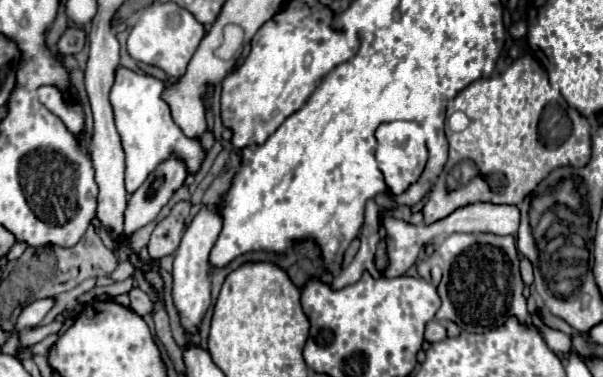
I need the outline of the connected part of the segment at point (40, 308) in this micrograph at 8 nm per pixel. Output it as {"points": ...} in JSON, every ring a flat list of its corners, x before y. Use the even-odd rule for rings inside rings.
{"points":[[46,297,46,299,38,299,34,303,30,303,18,317,18,323,16,323,16,331,24,331,24,329,30,329,30,327,36,327,44,315,54,307,54,299,52,297]]}

